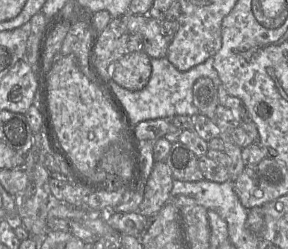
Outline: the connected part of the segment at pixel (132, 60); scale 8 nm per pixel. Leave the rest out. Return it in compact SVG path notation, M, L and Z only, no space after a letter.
M143 50L128 52L113 64L111 79L129 91L142 90L151 76L150 60Z

